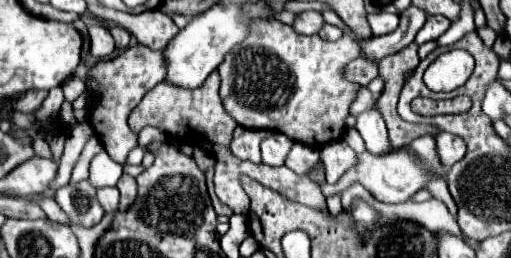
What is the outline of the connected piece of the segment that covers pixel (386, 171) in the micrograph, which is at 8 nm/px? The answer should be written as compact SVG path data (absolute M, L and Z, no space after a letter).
M424 135L418 137L416 141L412 141L408 145L408 149L400 149L400 151L392 151L388 155L372 155L370 151L364 151L358 155L358 163L348 169L340 181L336 185L328 185L322 183L320 189L324 195L334 195L334 193L342 193L348 185L352 183L362 183L372 195L374 199L382 201L382 203L404 203L408 199L412 199L414 193L418 193L420 189L426 187L426 183L430 181L432 175L438 175L442 179L446 179L448 167L444 167L436 155L436 143L432 135Z

